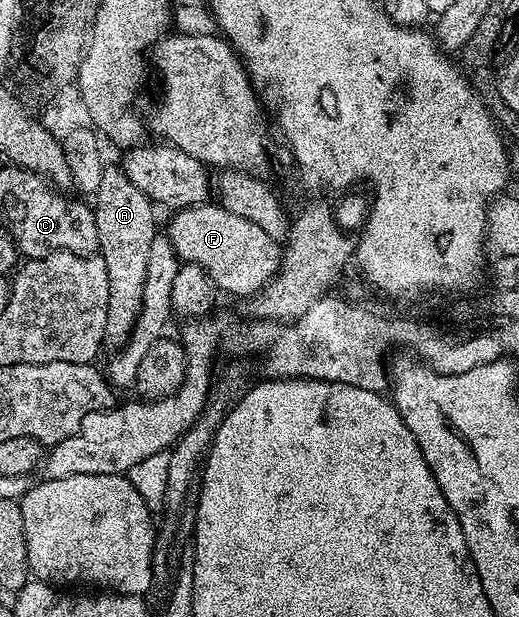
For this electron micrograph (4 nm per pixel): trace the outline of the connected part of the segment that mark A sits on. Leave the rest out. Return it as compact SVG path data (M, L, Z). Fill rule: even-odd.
M106 164L103 179L99 183L99 191L92 198L91 208L95 215L95 227L99 227L99 255L103 263L107 263L107 279L109 280L109 298L107 299L107 327L105 328L105 345L120 347L129 342L131 331L137 322L139 311L143 307L143 289L147 284L147 258L151 252L153 238L158 236L157 221L153 218L155 206L135 183L126 175L124 168Z

